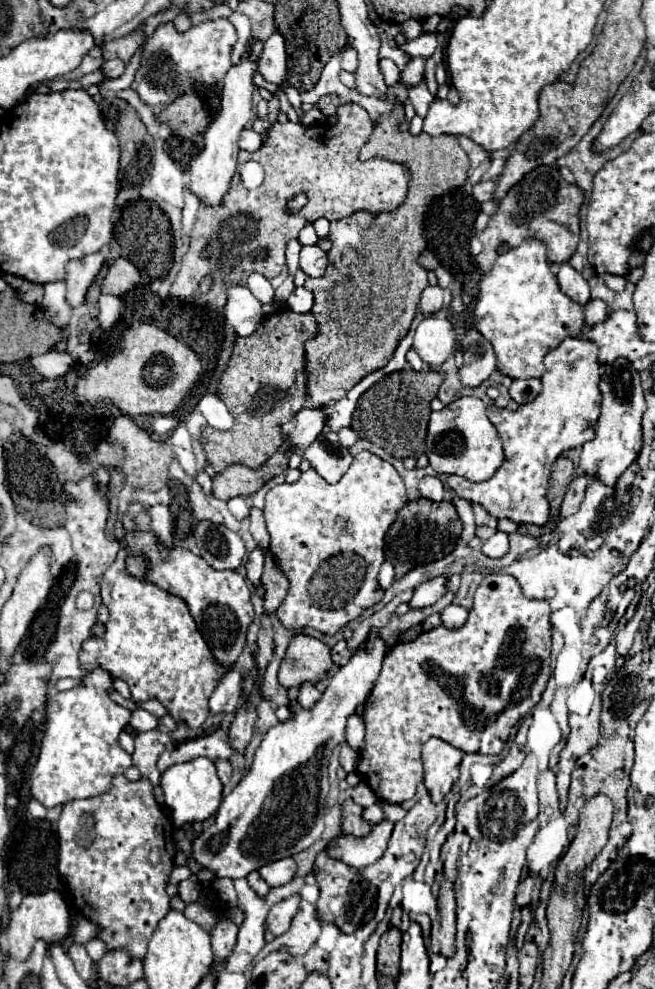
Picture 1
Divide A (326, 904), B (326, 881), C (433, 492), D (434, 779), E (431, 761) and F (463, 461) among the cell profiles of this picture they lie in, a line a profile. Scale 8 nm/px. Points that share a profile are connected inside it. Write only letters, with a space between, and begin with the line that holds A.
A B
C
D E
F

